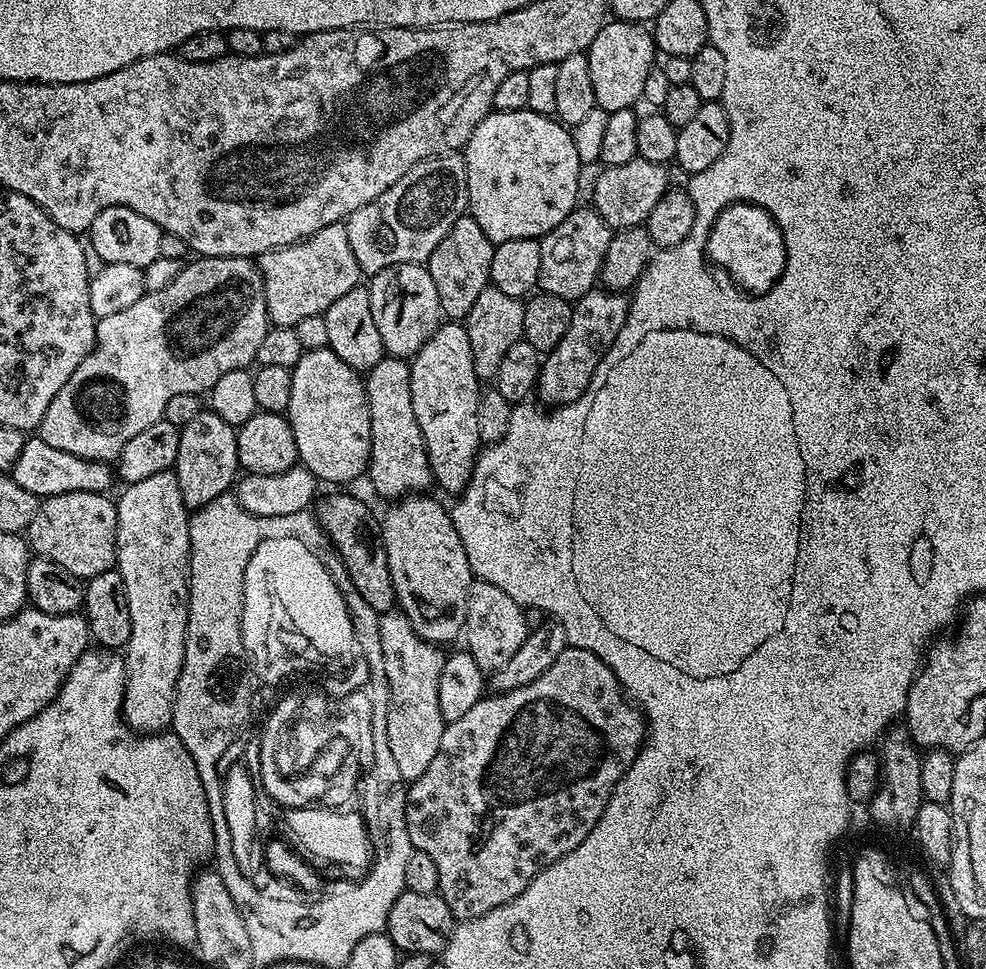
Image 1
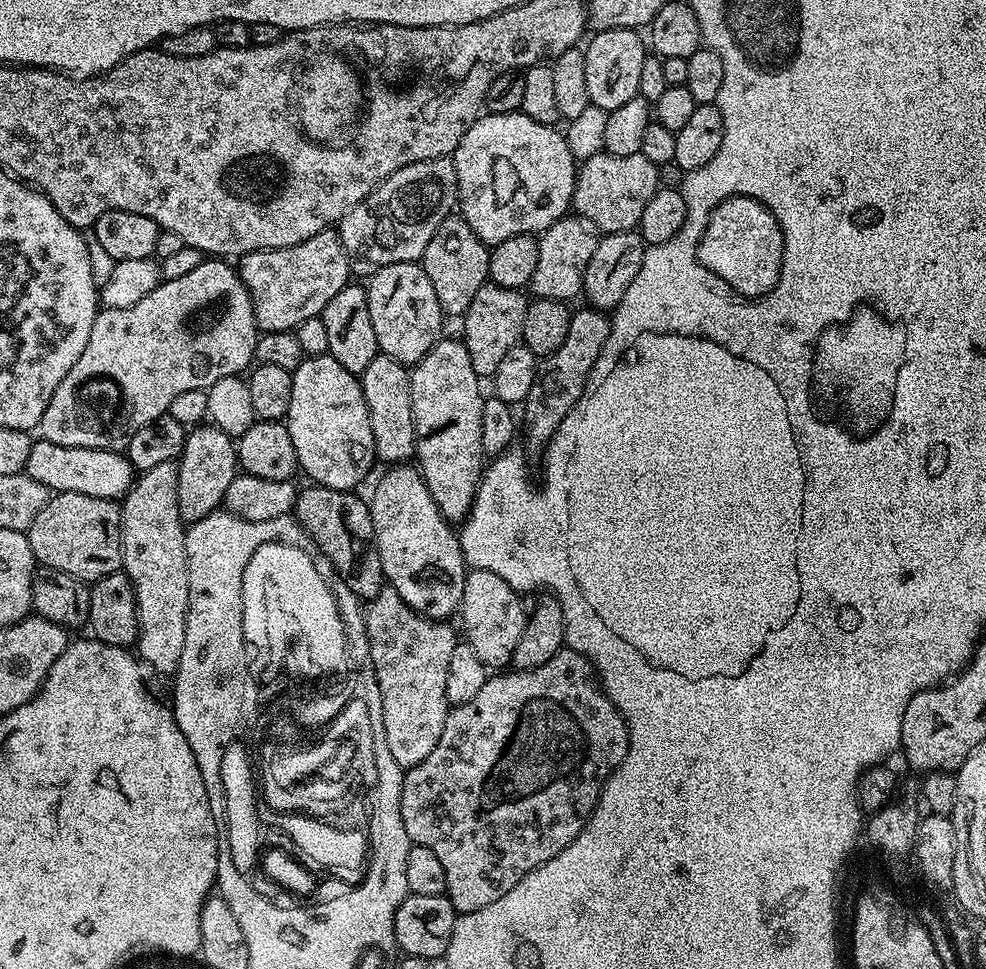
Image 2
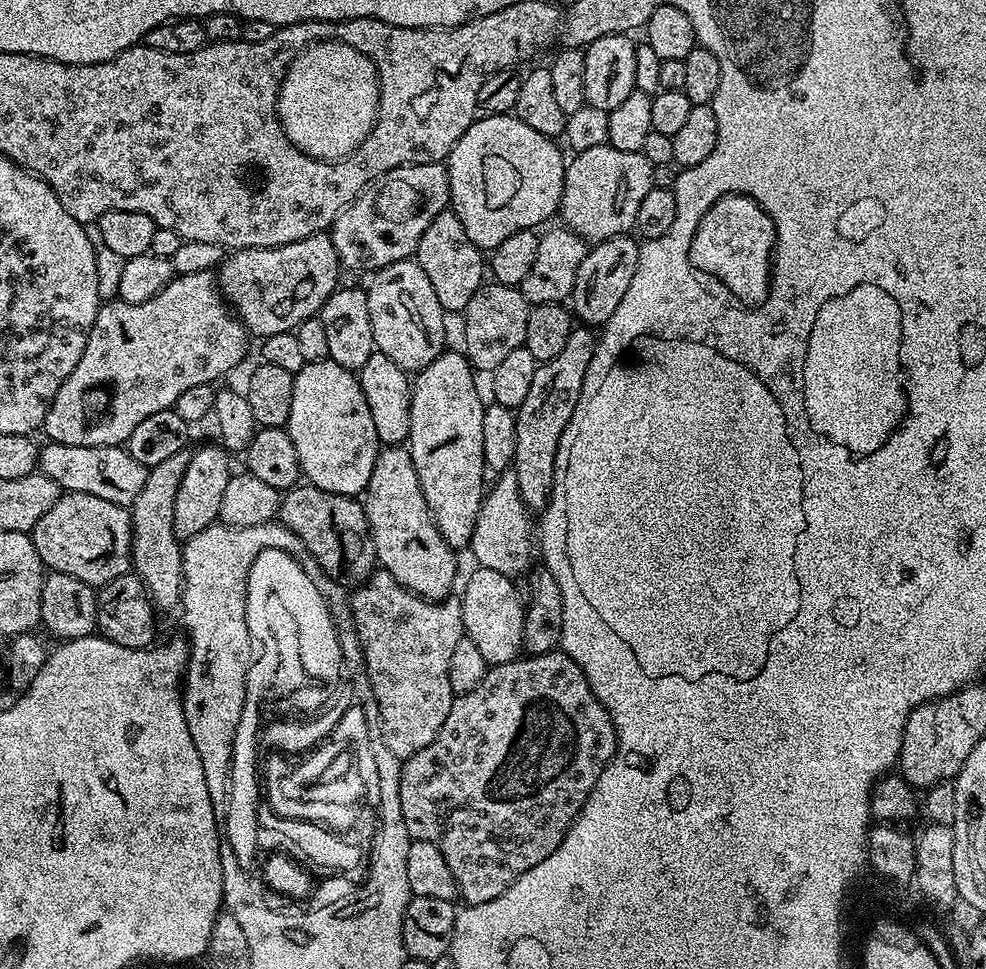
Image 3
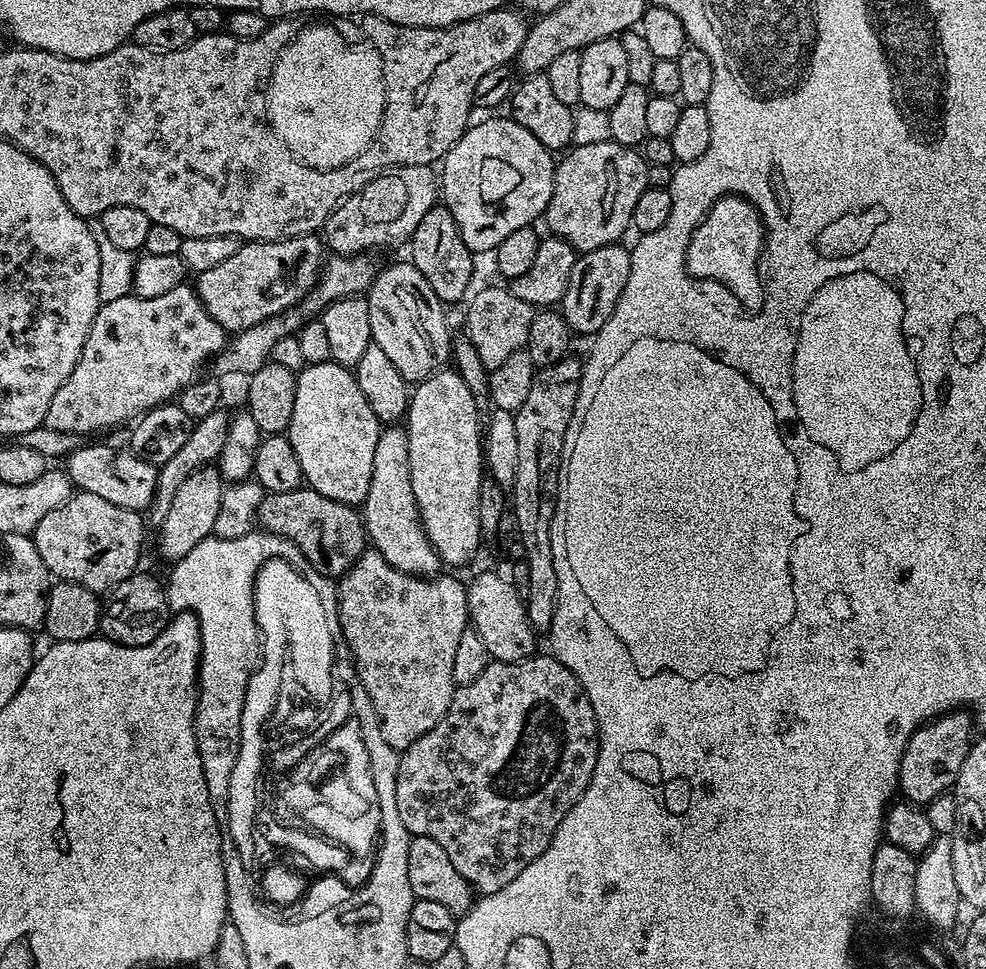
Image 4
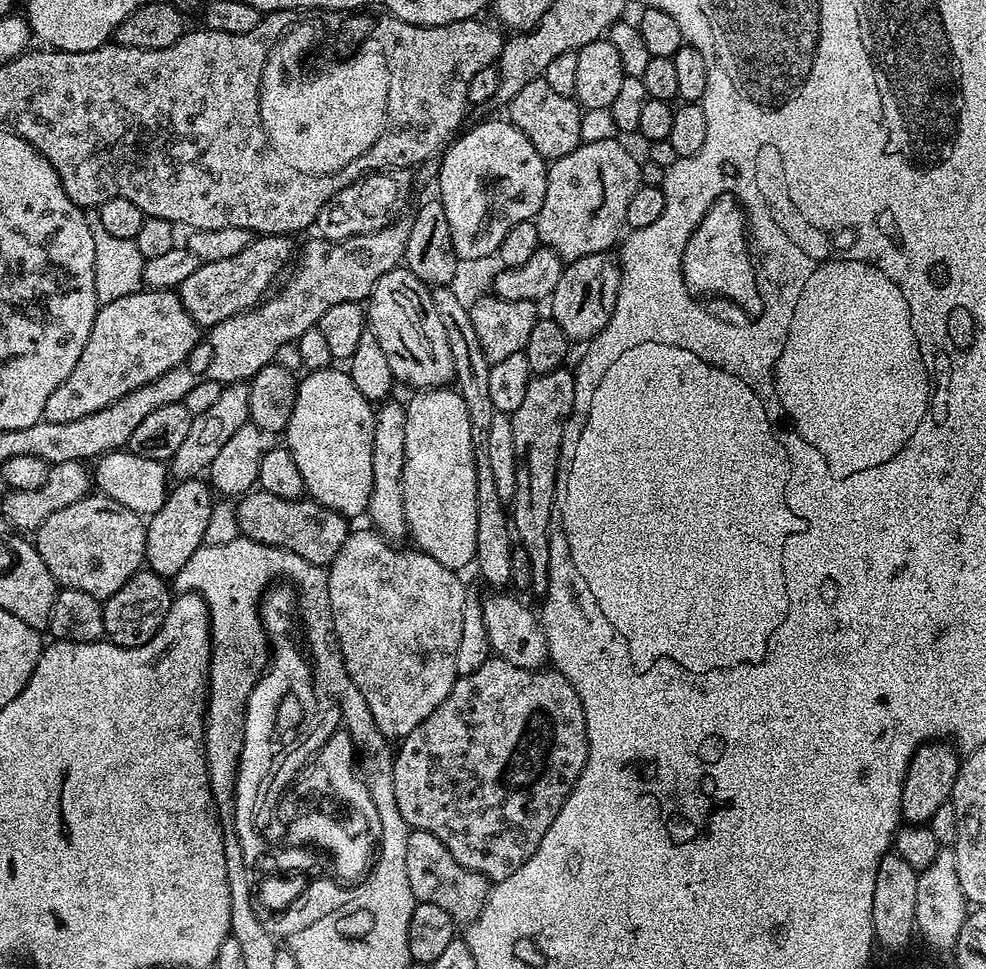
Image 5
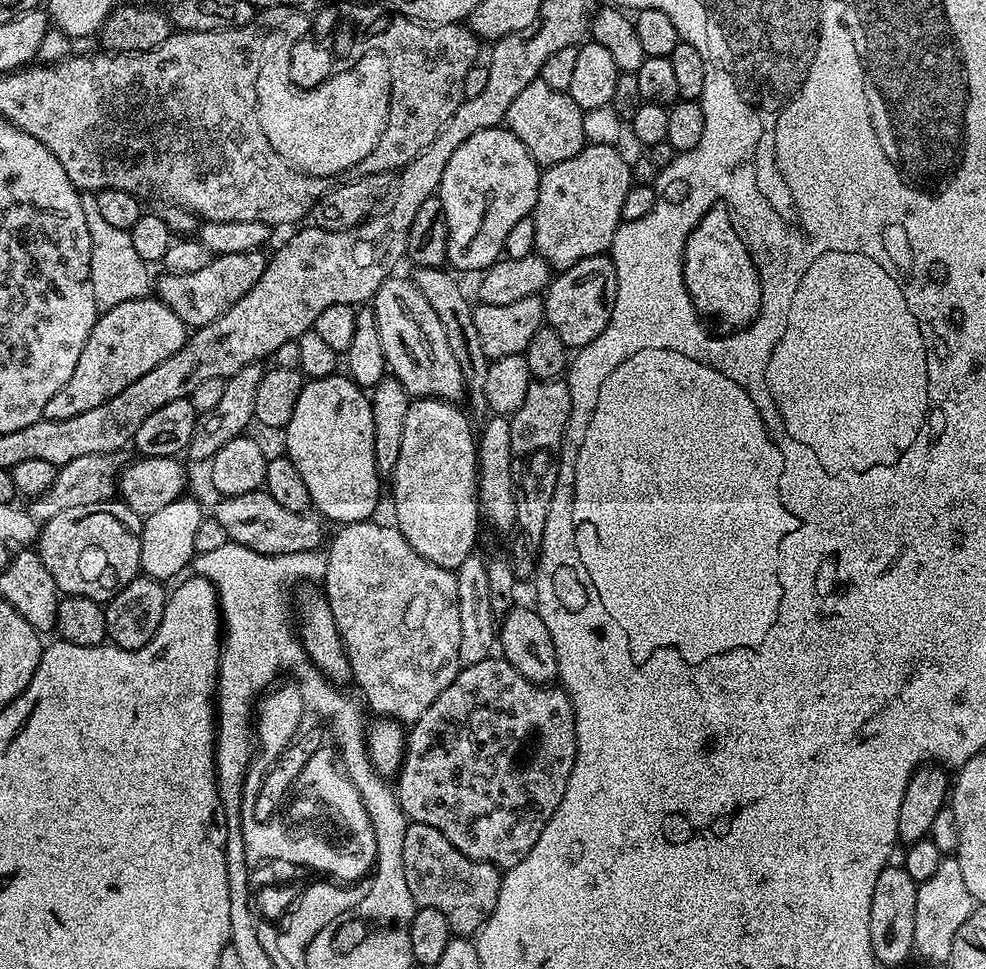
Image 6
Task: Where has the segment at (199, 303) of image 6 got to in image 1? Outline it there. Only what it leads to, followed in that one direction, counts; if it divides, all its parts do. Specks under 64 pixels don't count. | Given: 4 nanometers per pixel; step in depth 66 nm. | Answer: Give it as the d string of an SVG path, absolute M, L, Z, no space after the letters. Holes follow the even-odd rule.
M343 223L326 226L296 244L263 252L258 267L264 283L268 319L278 328L295 328L302 318L323 316L331 304L358 287L362 279Z

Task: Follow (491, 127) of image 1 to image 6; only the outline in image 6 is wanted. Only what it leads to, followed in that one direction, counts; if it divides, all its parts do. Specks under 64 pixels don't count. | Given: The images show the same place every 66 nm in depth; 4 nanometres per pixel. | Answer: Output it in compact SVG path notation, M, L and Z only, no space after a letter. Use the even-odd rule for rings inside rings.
M504 126L478 130L454 150L446 162L438 195L442 210L446 210L447 263L457 273L478 274L501 259L506 234L536 207L541 171L526 146Z

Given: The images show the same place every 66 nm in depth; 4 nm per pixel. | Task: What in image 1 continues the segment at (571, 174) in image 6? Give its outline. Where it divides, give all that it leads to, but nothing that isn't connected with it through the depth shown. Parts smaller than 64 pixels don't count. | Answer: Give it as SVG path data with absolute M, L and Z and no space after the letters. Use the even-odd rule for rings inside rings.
M634 159L622 162L622 166L604 166L599 169L592 184L591 207L596 209L603 220L614 230L635 228L647 221L650 210L658 203L658 198L668 192L667 170L663 164Z

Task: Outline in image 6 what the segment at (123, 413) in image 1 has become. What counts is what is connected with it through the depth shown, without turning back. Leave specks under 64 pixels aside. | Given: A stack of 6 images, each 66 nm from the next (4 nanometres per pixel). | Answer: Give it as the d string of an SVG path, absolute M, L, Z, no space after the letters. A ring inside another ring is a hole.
M151 295L143 296L141 300L122 302L100 312L94 330L90 330L90 338L86 338L86 346L82 346L82 355L78 357L78 366L74 366L74 374L70 374L70 382L66 382L66 386L62 386L62 390L46 402L43 419L74 418L74 414L86 414L86 410L102 406L102 402L126 390L130 382L138 382L142 374L154 370L158 362L182 350L189 335L182 318Z

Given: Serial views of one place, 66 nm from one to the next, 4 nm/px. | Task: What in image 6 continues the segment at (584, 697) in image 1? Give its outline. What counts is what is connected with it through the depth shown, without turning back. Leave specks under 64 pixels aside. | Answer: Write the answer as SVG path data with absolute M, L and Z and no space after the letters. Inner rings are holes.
M489 658L482 662L474 662L474 666L469 668L461 667L460 673L456 675L456 680L450 682L450 686L446 686L446 690L442 690L442 694L438 694L436 701L415 720L411 728L406 736L404 763L394 784L394 791L400 800L404 815L411 823L434 826L434 830L438 830L438 834L442 834L446 838L446 842L450 842L450 846L462 850L462 854L466 854L471 860L481 860L487 864L493 864L495 868L501 870L514 868L518 862L522 862L526 858L526 854L530 854L530 850L534 850L534 842L538 842L538 834L542 834L542 830L546 826L546 822L550 822L554 810L558 810L558 802L562 802L562 798L566 794L566 786L570 782L570 770L574 770L576 761L574 706L563 687L530 682L525 676L518 674L518 670L514 670L514 666L510 666L510 662L503 658ZM476 711L500 712L501 720L494 721L492 728L494 731L500 732L505 746L508 747L508 753L504 756L504 769L484 768L488 764L488 756L476 749L480 744L476 735L487 730L488 720L484 716L479 716Z

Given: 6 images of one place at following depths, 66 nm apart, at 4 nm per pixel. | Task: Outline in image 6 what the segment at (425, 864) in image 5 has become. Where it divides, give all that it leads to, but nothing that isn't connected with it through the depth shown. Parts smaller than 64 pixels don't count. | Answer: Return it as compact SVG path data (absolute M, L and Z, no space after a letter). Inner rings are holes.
M409 823L406 838L402 838L402 870L406 870L406 886L410 886L410 894L414 902L422 908L439 910L452 927L453 933L460 938L472 938L484 927L490 918L494 906L500 900L501 869L481 860L471 860L462 850L450 846L434 826Z

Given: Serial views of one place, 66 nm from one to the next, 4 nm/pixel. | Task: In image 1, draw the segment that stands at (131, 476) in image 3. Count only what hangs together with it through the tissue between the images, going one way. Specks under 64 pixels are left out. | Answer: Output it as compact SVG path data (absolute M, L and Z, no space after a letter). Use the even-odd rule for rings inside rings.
M39 434L27 437L22 446L22 454L18 454L18 462L14 462L11 477L22 490L30 490L37 498L53 496L54 494L70 494L71 492L99 492L107 493L108 487L114 480L107 463L102 460L87 460L78 458L78 454L66 454L66 450L58 450L55 446L49 446Z

